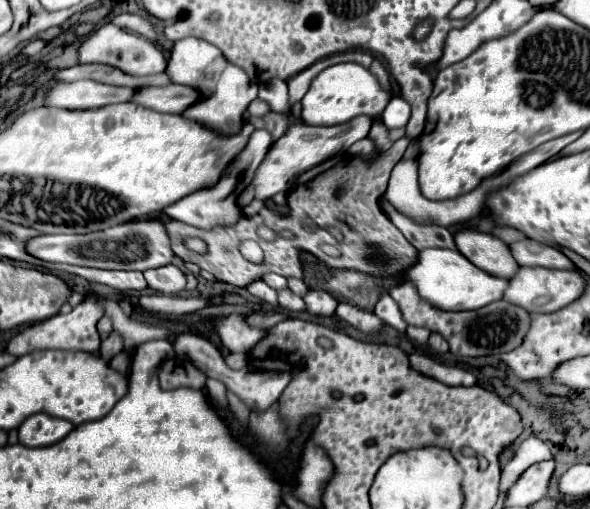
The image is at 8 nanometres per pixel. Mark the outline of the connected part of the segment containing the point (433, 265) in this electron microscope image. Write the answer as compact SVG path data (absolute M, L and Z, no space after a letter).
M424 249L420 251L418 263L408 271L404 281L412 283L418 291L418 295L432 303L432 307L440 307L442 311L474 311L480 309L496 299L502 299L508 281L492 277L478 267L472 267L472 263L460 253L450 249Z

